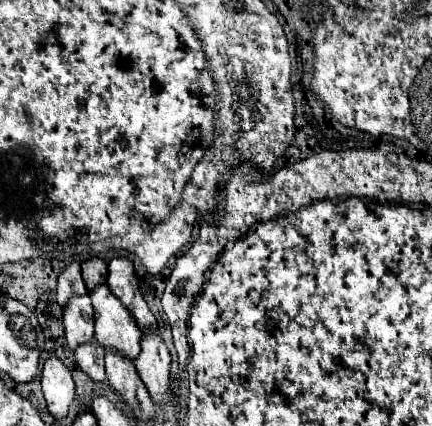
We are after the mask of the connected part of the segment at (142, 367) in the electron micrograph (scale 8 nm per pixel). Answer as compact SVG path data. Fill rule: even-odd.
M143 334L141 340L141 354L135 360L135 368L153 398L155 404L169 402L169 364L171 356L167 346L163 344L159 334Z

